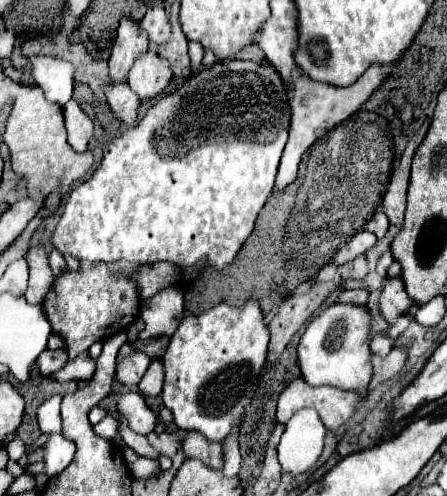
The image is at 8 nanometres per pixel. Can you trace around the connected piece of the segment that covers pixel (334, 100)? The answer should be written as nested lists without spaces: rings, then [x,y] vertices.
[[[374,63],[372,67],[368,67],[368,71],[364,71],[360,75],[360,79],[344,89],[332,87],[332,85],[322,85],[322,83],[314,83],[312,79],[308,79],[304,73],[294,71],[292,73],[292,81],[284,81],[286,93],[288,93],[288,103],[290,103],[290,111],[292,111],[292,121],[290,121],[290,137],[278,167],[278,177],[276,177],[276,187],[274,191],[290,185],[296,179],[296,171],[298,171],[298,163],[304,155],[304,151],[320,137],[324,137],[332,127],[336,127],[338,123],[342,123],[344,119],[348,119],[352,113],[356,113],[370,97],[372,93],[386,81],[386,77],[392,73],[394,63],[390,65],[382,65],[382,63]]]

